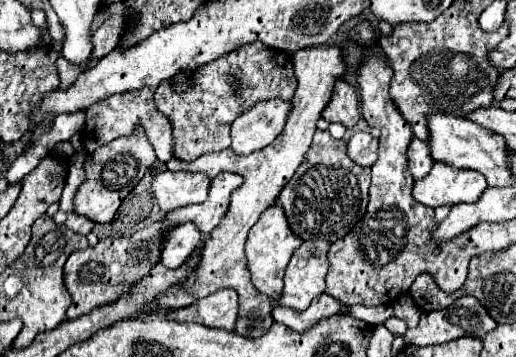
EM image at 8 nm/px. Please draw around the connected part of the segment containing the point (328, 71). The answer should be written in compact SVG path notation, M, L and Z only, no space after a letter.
M306 47L302 51L292 53L292 63L294 63L296 79L298 79L298 89L292 97L292 107L290 107L290 115L286 119L286 127L282 129L278 139L274 139L274 143L270 143L268 147L264 147L260 151L254 151L248 157L238 157L238 155L234 155L232 149L224 149L220 153L202 155L200 159L196 159L192 163L170 159L166 165L172 171L200 171L200 173L206 173L210 179L214 179L222 171L232 171L232 173L242 175L244 183L242 183L242 187L238 187L232 193L230 209L224 215L222 223L204 241L202 261L198 263L198 267L190 275L190 279L186 281L186 287L170 289L166 295L162 295L158 299L158 303L162 309L166 309L166 307L178 309L178 307L186 307L186 305L194 303L196 299L206 297L212 291L218 291L224 287L234 287L240 297L240 313L238 313L234 331L248 339L262 337L272 327L274 319L272 319L270 297L262 295L250 283L250 273L248 273L246 257L244 257L246 235L248 235L250 227L258 221L262 211L276 203L280 189L290 181L290 177L302 163L304 153L308 151L308 147L312 143L312 135L316 131L316 121L318 121L322 109L326 107L326 103L330 101L334 81L336 81L336 77L340 77L344 73L344 63L342 63L338 47Z

